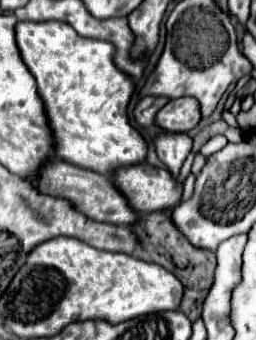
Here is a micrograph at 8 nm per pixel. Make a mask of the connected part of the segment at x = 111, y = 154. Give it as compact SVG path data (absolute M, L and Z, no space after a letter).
M20 21L16 25L16 43L26 67L38 83L38 93L44 101L46 117L52 129L52 147L56 157L102 175L114 171L116 167L144 161L148 151L146 141L130 125L126 115L128 101L134 93L134 83L130 81L130 77L120 73L112 63L114 47L108 41L84 39L70 25L60 21Z

